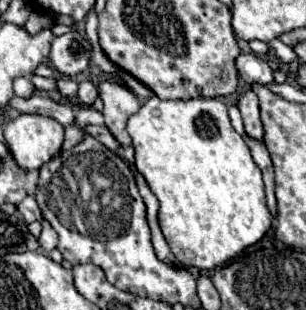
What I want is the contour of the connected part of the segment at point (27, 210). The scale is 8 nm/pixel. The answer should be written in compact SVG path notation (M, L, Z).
M30 195L24 197L22 203L18 203L18 211L22 213L22 217L24 217L26 223L32 223L32 221L40 221L42 219L42 213L40 213L40 207L38 207L36 199L30 197Z

